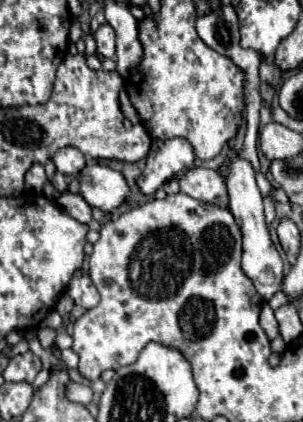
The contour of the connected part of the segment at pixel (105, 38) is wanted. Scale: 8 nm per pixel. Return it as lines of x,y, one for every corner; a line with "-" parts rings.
109,23
99,25
99,29
95,31
95,41
101,57
115,57
115,31

